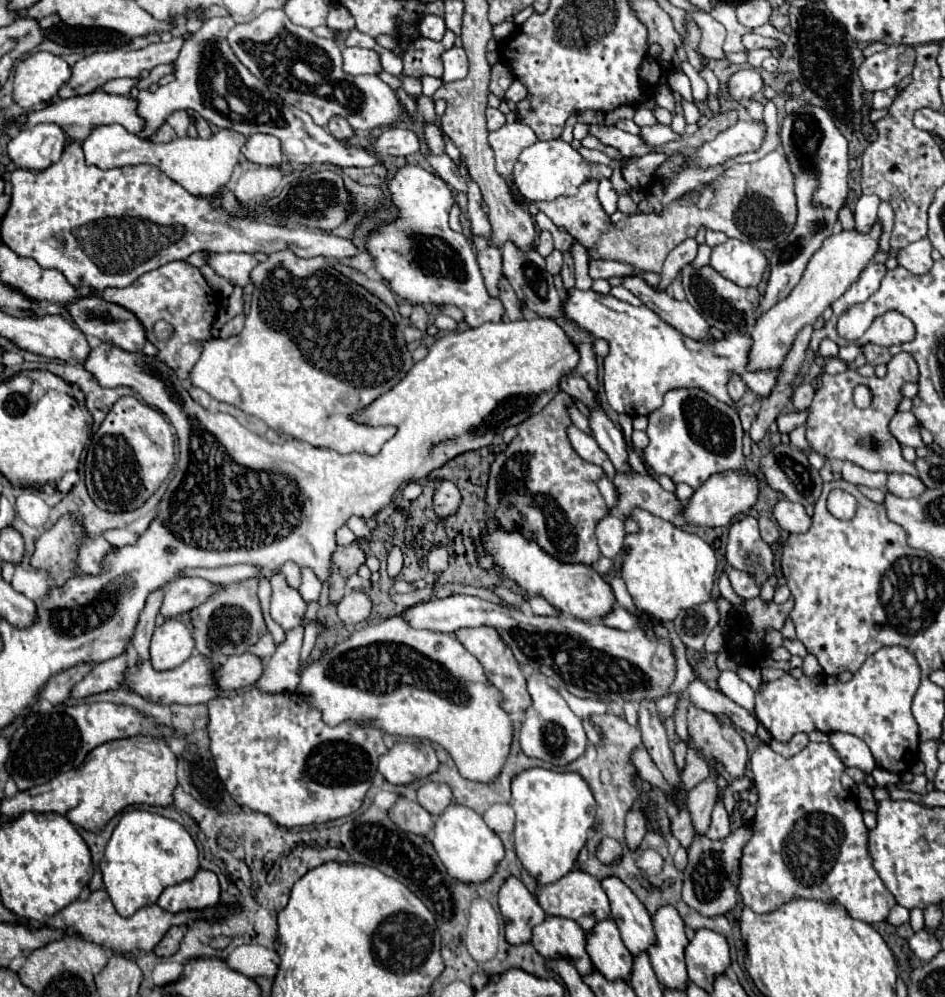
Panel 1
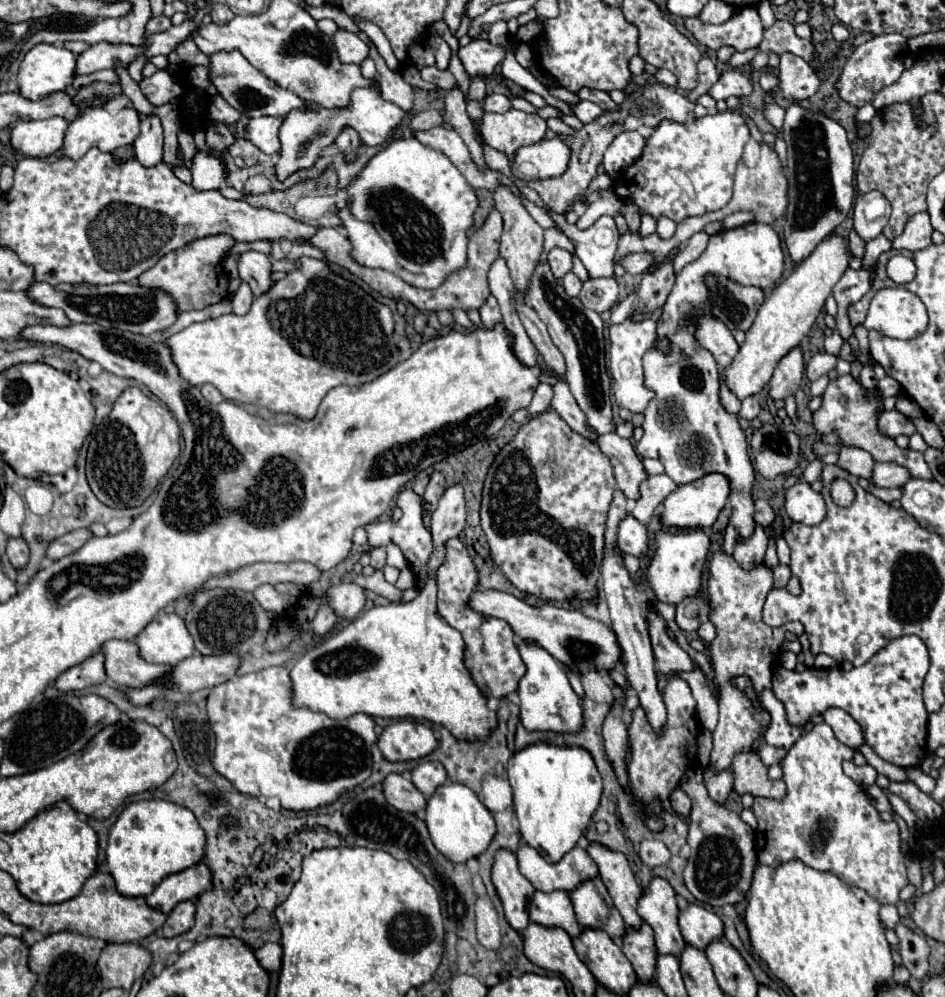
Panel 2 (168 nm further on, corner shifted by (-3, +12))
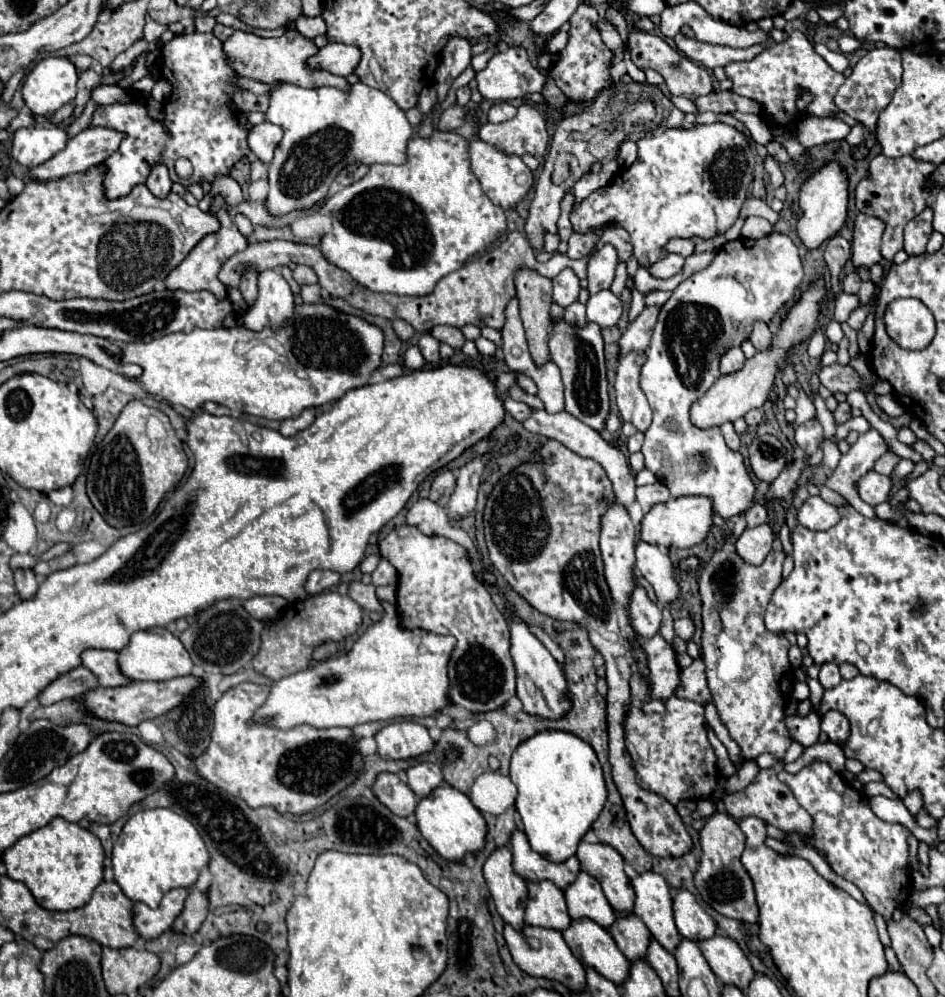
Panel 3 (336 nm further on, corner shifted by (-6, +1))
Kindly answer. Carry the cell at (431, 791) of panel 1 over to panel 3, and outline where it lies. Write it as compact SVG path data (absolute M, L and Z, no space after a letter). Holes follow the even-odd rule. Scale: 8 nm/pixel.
M421 762L417 766L411 766L407 770L407 782L409 782L409 788L417 794L417 798L427 798L431 790L443 784L441 766L431 762Z

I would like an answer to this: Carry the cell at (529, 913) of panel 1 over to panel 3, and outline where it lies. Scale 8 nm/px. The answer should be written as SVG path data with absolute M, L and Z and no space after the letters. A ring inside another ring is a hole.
M497 848L485 862L485 880L499 916L517 932L523 930L523 906L527 906L527 884L513 872L511 850Z

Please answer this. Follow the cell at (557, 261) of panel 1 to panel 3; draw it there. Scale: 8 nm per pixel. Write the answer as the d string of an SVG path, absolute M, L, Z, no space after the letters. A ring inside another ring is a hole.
M563 270L553 278L553 300L561 306L569 306L579 296L579 278L573 270Z

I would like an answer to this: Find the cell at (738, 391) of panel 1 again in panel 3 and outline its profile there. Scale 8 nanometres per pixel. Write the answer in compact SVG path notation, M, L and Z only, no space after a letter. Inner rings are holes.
M739 346L729 348L721 358L721 374L731 374L731 372L739 370L743 366L743 362L745 362L745 356L743 356L741 348Z

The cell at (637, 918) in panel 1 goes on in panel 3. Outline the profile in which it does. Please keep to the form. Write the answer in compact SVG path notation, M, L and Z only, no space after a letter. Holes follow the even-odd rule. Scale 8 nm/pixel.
M581 842L577 848L581 870L599 880L611 908L617 914L631 914L635 892L623 870L623 856L607 844Z

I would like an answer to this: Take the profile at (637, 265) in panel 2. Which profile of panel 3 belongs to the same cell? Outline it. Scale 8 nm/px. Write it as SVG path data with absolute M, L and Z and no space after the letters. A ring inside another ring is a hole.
M667 254L667 258L661 258L659 262L655 262L655 266L649 266L649 274L653 278L671 278L681 270L681 266L683 266L683 256Z

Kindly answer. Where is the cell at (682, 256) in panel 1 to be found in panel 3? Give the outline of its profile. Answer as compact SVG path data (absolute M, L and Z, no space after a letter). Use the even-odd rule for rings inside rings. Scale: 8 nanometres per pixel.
M645 306L645 310L635 320L629 322L627 330L619 340L621 354L627 354L631 350L641 354L649 348L649 340L651 340L657 316L659 316L659 306Z

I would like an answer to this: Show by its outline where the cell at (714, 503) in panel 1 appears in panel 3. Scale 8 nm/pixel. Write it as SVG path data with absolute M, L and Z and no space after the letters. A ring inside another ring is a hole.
M681 496L655 504L641 522L641 540L657 546L691 548L701 544L713 528L713 502L707 496Z

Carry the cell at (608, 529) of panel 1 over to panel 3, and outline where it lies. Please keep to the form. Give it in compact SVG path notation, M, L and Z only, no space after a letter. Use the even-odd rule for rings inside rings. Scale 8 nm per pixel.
M643 540L635 546L637 564L635 568L643 574L643 578L653 586L659 602L673 602L679 594L679 586L673 580L673 564L667 552L655 544L647 544Z

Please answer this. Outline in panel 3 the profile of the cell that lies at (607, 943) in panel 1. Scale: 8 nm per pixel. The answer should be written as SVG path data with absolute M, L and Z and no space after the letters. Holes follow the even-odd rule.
M579 872L577 880L569 884L569 888L565 890L565 900L569 916L573 920L589 918L603 926L605 930L609 930L611 922L615 922L615 910L607 902L599 882L587 872Z

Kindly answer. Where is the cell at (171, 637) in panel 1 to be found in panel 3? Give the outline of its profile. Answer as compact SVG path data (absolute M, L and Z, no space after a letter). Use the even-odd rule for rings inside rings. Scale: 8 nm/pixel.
M151 628L135 632L131 636L127 648L119 652L119 668L125 676L133 680L171 680L177 676L191 674L193 662L175 634L171 634L167 628Z

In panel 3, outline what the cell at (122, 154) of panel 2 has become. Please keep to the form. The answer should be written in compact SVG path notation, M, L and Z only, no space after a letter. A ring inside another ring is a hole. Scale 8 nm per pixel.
M211 32L177 34L163 46L159 68L161 76L173 84L171 98L163 106L165 126L151 120L145 103L138 101L99 106L93 114L93 126L107 126L125 132L119 150L105 160L105 166L109 168L103 182L107 198L125 196L135 184L143 184L151 166L157 162L163 162L169 168L173 182L191 184L201 180L211 182L219 174L229 174L233 164L241 156L249 154L247 132L239 126L235 112L229 108L237 86L233 84L235 72L221 50L221 40L217 40ZM165 130L169 130L169 134ZM179 158L187 158L193 164L193 174L187 180L181 180L175 172L175 162Z

